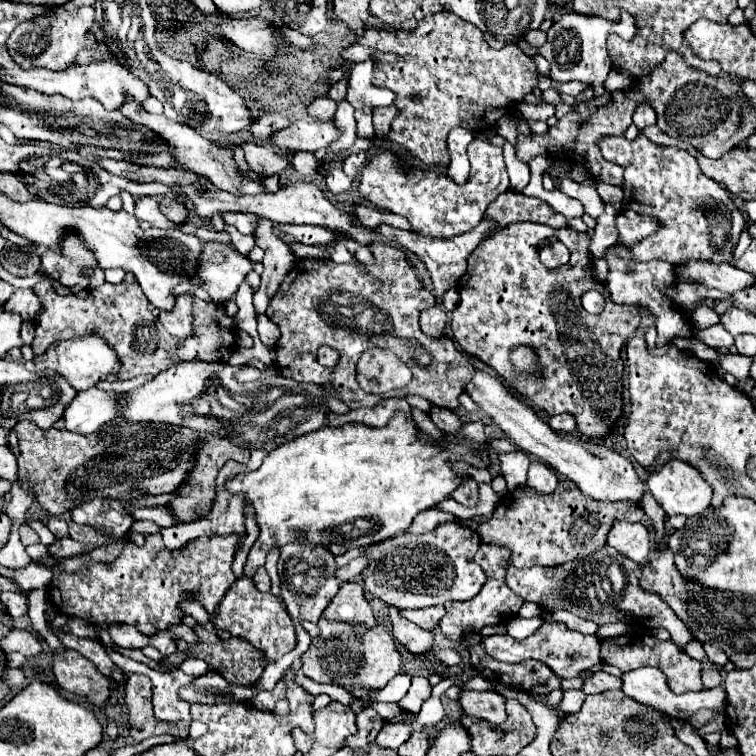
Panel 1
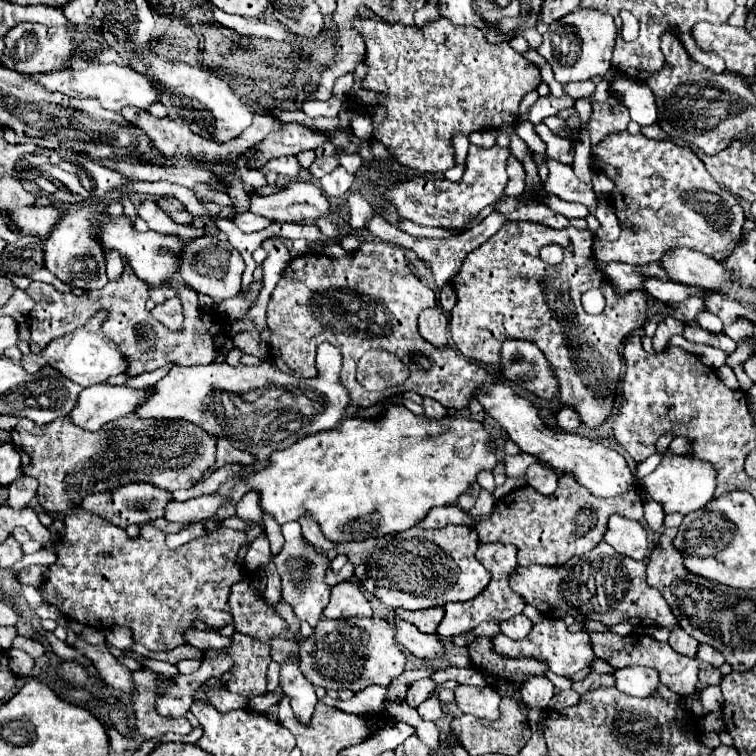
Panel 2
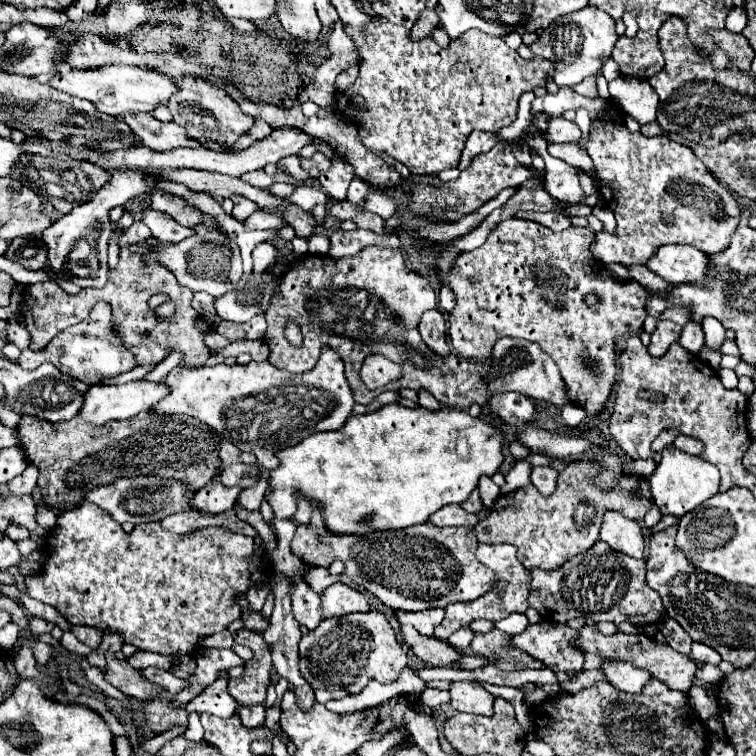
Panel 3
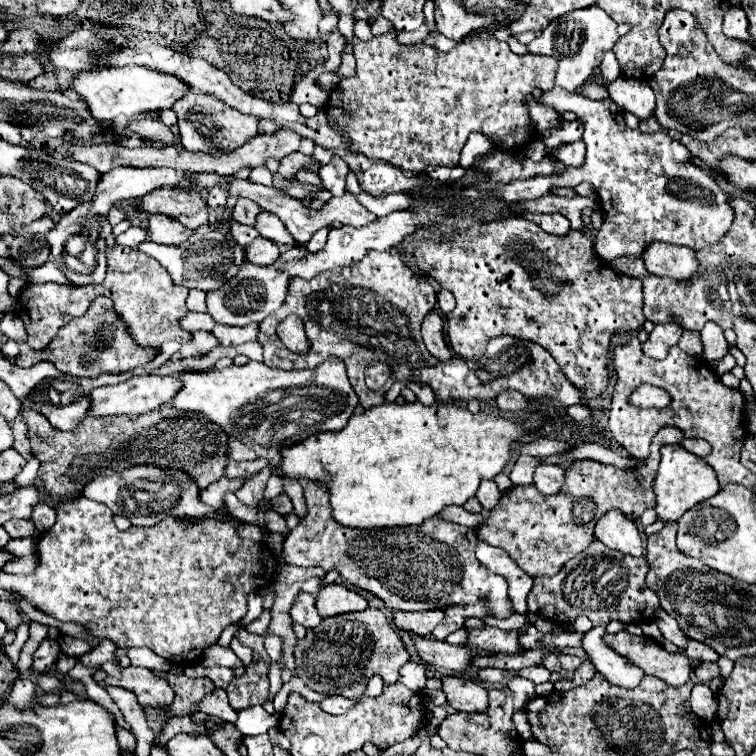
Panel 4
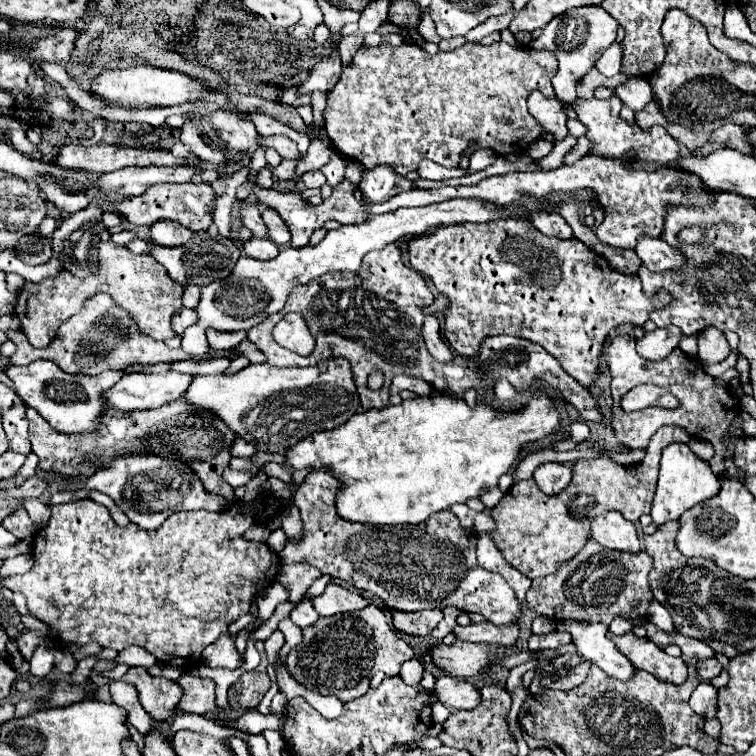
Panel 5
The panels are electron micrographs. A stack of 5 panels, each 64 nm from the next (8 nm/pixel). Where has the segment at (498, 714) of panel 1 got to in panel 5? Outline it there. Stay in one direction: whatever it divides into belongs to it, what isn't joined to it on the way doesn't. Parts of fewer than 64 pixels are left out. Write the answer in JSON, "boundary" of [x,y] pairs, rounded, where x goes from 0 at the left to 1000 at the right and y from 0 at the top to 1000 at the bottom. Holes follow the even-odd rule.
{"boundary":[[[582,894],[577,899],[577,921],[579,926],[598,939],[622,939],[638,931],[635,913],[616,899],[606,899],[603,894]]]}

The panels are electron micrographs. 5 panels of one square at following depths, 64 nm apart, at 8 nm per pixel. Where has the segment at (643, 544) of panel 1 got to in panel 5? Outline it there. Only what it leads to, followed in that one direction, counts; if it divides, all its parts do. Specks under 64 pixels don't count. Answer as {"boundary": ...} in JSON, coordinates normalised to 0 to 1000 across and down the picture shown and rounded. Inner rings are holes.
{"boundary":[[[799,677],[783,688],[783,712],[799,725],[823,730],[847,730],[847,714],[841,698],[820,677]]]}

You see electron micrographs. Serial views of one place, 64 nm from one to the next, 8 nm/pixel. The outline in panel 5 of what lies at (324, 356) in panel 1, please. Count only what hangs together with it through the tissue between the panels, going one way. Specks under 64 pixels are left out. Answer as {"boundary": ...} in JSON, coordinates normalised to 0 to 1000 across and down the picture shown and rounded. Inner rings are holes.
{"boundary":[[[434,474],[410,487],[365,487],[357,481],[328,481],[317,492],[299,497],[257,497],[243,521],[246,534],[272,540],[310,566],[315,579],[328,582],[344,598],[378,598],[399,579],[439,569],[460,558],[474,542],[474,519],[466,489],[455,474]]]}

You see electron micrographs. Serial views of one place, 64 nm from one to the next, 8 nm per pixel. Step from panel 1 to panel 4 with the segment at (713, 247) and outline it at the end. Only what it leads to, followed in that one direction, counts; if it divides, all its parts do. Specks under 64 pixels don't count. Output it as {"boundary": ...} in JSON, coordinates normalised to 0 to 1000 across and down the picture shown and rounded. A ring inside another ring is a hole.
{"boundary":[[[733,116],[728,122],[720,122],[712,130],[714,138],[722,138],[745,152],[757,147],[762,153],[772,159],[775,167],[775,214],[767,222],[751,222],[746,230],[728,230],[728,233],[712,233],[704,238],[685,238],[664,249],[648,246],[648,259],[661,262],[667,267],[688,267],[698,262],[712,262],[717,257],[725,257],[730,246],[765,246],[767,241],[780,241],[786,251],[794,257],[796,275],[802,280],[802,291],[796,302],[788,307],[786,315],[786,333],[799,344],[810,347],[820,339],[839,339],[849,341],[849,333],[854,333],[854,323],[862,320],[886,320],[886,323],[902,323],[910,328],[934,328],[955,317],[955,312],[966,304],[966,296],[971,294],[971,275],[966,275],[966,259],[950,246],[950,241],[926,220],[915,214],[913,198],[899,190],[897,185],[889,185],[881,175],[865,175],[865,177],[849,177],[847,172],[833,172],[825,164],[820,143],[807,132],[780,132],[762,122],[749,122],[746,116]]]}

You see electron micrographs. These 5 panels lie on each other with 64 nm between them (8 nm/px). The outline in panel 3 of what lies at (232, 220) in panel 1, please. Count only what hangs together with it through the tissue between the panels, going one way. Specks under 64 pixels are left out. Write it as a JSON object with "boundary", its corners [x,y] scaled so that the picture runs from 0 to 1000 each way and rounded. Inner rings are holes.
{"boundary":[[[336,280],[328,291],[320,294],[328,304],[354,304],[354,302],[370,302],[376,296],[368,283],[352,283],[352,280]]]}

